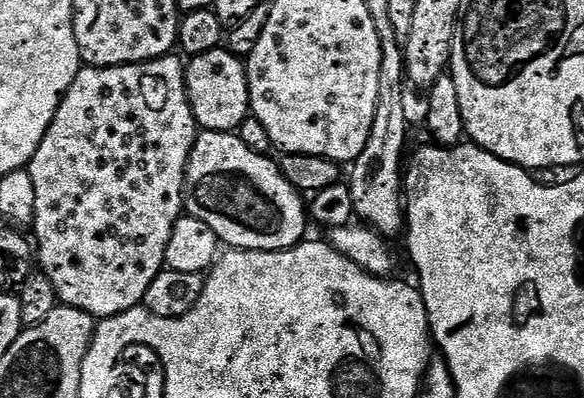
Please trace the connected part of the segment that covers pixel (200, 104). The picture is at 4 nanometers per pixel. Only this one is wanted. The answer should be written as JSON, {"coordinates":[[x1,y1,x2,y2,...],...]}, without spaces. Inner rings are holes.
{"coordinates":[[229,48,213,49,199,57,189,58,186,70,186,90,199,130,211,133,232,133,241,130,250,112,250,84,243,58]]}

